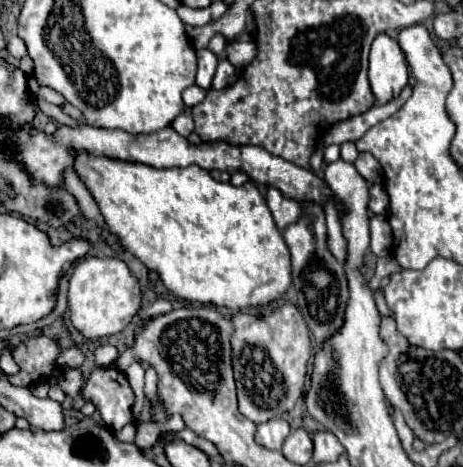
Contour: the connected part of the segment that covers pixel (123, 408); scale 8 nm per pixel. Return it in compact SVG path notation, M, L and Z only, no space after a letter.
M115 366L93 370L83 384L81 396L99 408L105 426L111 430L121 430L123 426L135 422L131 412L135 392L127 382L127 376Z

